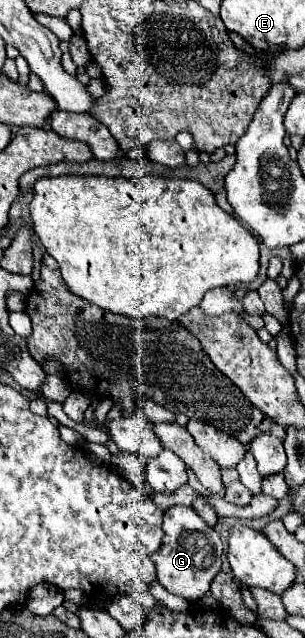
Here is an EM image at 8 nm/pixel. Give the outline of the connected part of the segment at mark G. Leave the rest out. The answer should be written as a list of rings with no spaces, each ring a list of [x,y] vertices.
[[[170,506],[164,512],[164,538],[152,562],[156,564],[158,582],[172,594],[182,596],[184,600],[198,600],[210,590],[210,582],[220,572],[222,566],[222,542],[220,534],[210,528],[192,508],[188,506]]]

